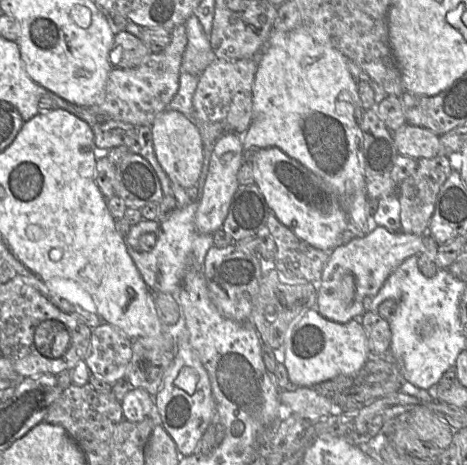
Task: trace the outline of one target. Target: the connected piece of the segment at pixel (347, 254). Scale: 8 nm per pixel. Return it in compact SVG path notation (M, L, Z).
M377 226L370 233L353 238L346 244L335 247L329 253L318 286L316 309L326 319L337 323L347 323L360 319L365 313L364 300L374 297L389 275L407 258L426 254L436 263L438 244L427 233L407 234L391 232Z

